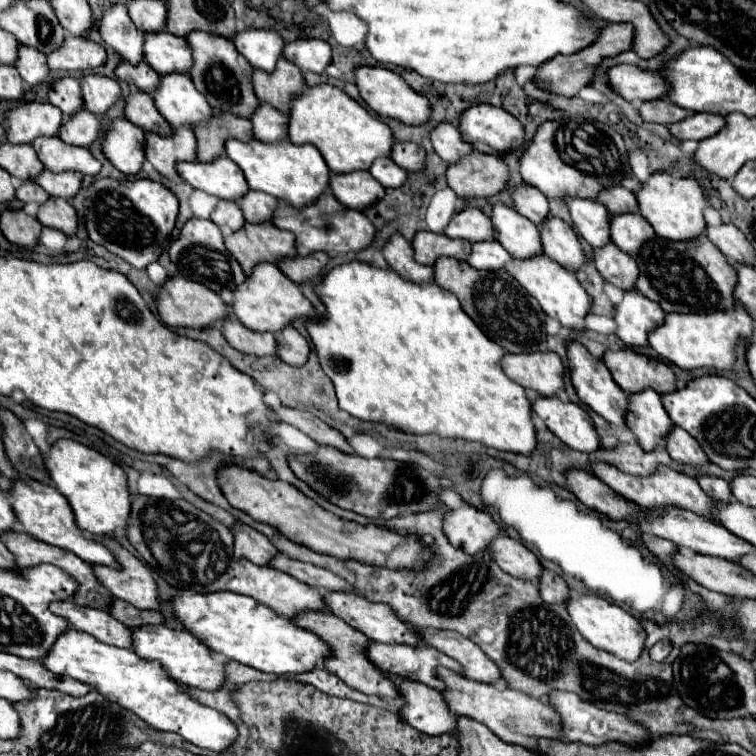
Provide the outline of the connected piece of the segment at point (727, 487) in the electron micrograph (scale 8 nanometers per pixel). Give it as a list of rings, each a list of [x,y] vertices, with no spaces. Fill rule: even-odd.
[[[701,476],[699,478],[699,486],[703,488],[705,494],[709,494],[713,500],[717,502],[731,502],[733,494],[731,494],[731,484],[715,478],[715,476]]]

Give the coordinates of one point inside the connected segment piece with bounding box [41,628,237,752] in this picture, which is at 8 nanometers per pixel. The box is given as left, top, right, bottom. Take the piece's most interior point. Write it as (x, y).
(138, 685)

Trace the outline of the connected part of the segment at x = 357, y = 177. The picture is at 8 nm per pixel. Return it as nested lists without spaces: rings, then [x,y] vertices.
[[[355,172],[331,174],[331,192],[343,206],[363,212],[371,202],[379,202],[379,198],[383,198],[385,188],[379,186],[369,172]]]

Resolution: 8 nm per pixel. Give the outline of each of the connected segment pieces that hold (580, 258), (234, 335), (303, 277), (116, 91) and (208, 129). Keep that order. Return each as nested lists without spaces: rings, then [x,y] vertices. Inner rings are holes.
[[[549,216],[541,224],[541,242],[545,256],[559,262],[567,270],[577,272],[587,264],[587,256],[583,252],[579,236],[561,218]]]
[[[227,318],[227,322],[223,322],[223,334],[227,338],[227,342],[243,352],[243,354],[253,354],[253,356],[279,356],[277,354],[277,338],[275,334],[259,334],[253,330],[247,330],[241,322],[237,322],[235,318]]]
[[[315,252],[315,254],[309,254],[307,258],[303,258],[303,256],[287,258],[287,260],[279,262],[279,268],[295,284],[301,284],[301,282],[317,278],[319,272],[327,266],[327,262],[329,262],[329,256],[325,252]]]
[[[89,74],[81,80],[81,94],[87,110],[103,116],[121,100],[121,86],[113,78]]]
[[[215,114],[209,124],[195,128],[197,136],[197,158],[201,162],[213,162],[223,156],[227,138],[235,138],[241,142],[253,140],[251,122],[247,118],[239,118],[233,114]]]

